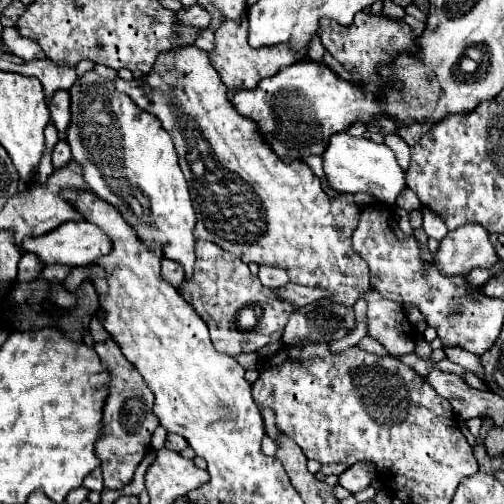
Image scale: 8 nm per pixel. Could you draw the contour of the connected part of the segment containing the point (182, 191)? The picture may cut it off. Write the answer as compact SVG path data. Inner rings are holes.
M94 71L76 79L68 93L72 123L66 131L66 141L90 189L120 211L146 247L162 245L164 257L178 261L186 269L186 279L192 277L196 213L170 135L154 115L142 111L128 95L118 93L112 81L106 83Z

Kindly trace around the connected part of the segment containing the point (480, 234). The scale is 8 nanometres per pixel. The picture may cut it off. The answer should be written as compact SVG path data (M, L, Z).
M464 223L450 233L452 241L440 241L434 263L444 275L468 275L474 267L492 267L498 261L490 233L476 223Z

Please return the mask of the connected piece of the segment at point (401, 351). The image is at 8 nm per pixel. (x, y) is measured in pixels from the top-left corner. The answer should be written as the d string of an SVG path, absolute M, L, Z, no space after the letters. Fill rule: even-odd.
M376 289L366 291L366 325L368 337L382 343L390 355L400 357L414 351L414 339L410 335L410 323L400 303L382 297Z

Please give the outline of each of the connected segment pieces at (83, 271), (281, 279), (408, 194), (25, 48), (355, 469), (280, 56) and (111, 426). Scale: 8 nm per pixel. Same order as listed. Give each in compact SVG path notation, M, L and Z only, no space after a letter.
M74 267L64 279L64 288L74 292L85 279L89 277L104 277L104 267Z
M260 267L258 273L262 285L268 287L284 287L288 283L288 275L284 273L284 269L274 269L274 267Z
M404 189L404 193L400 193L400 197L396 199L396 205L400 205L402 209L410 212L420 208L422 203L416 197L416 193L412 193L412 189Z
M4 27L2 39L4 39L6 47L8 47L14 55L18 55L18 57L22 57L22 59L26 59L26 61L44 59L44 57L46 57L44 51L40 49L40 45L36 45L36 41L22 37L14 27Z
M356 463L340 475L340 485L346 487L350 493L358 493L366 489L374 479L376 479L376 467L368 463Z
M242 17L242 23L226 19L216 29L214 49L210 51L210 59L214 59L214 69L224 79L224 85L228 87L228 95L232 97L238 89L254 89L262 79L276 75L282 67L288 67L300 57L290 51L288 45L276 45L276 47L260 47L254 49L248 45L248 19Z
M106 339L94 345L104 367L110 373L110 387L108 397L104 403L104 427L102 435L96 441L96 453L102 461L104 471L104 487L108 489L122 489L126 487L144 455L150 451L150 441L154 429L160 425L152 407L154 407L154 393L144 385L144 379L136 369L132 369L130 361L122 355L120 347L116 347L114 339Z

